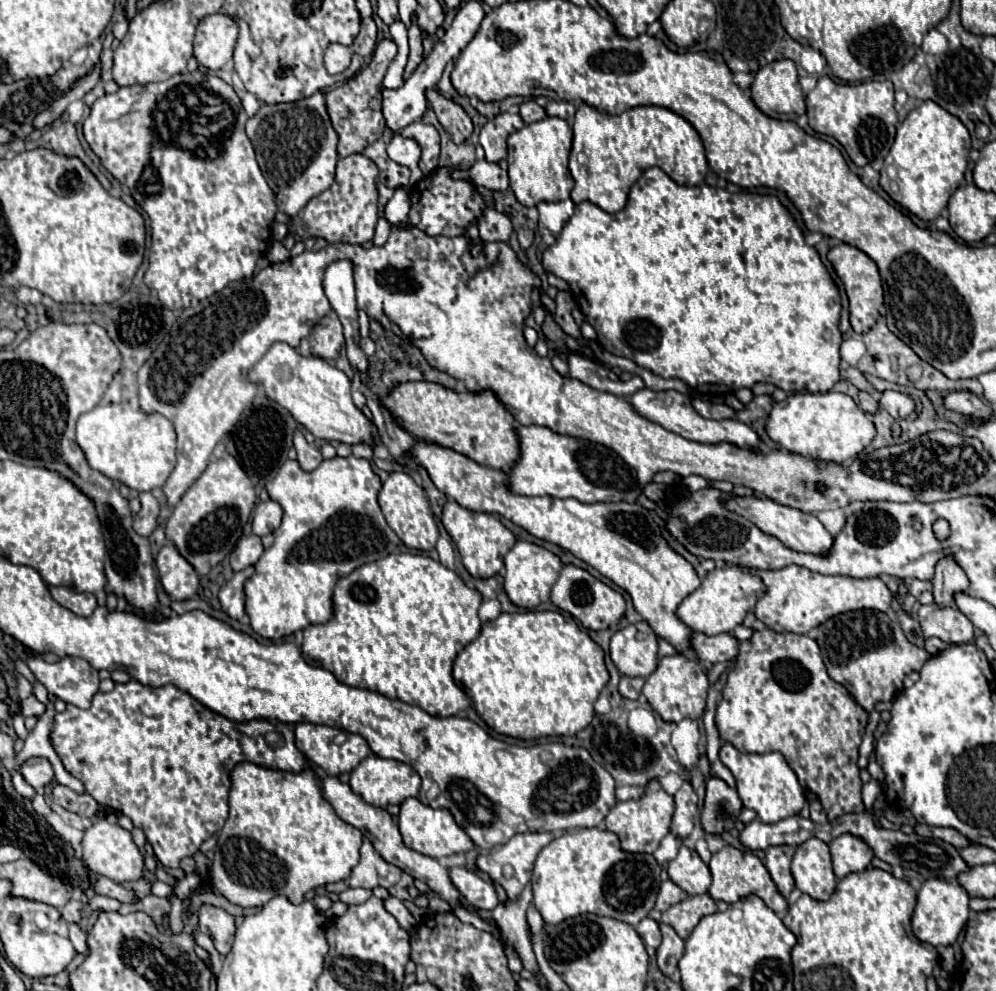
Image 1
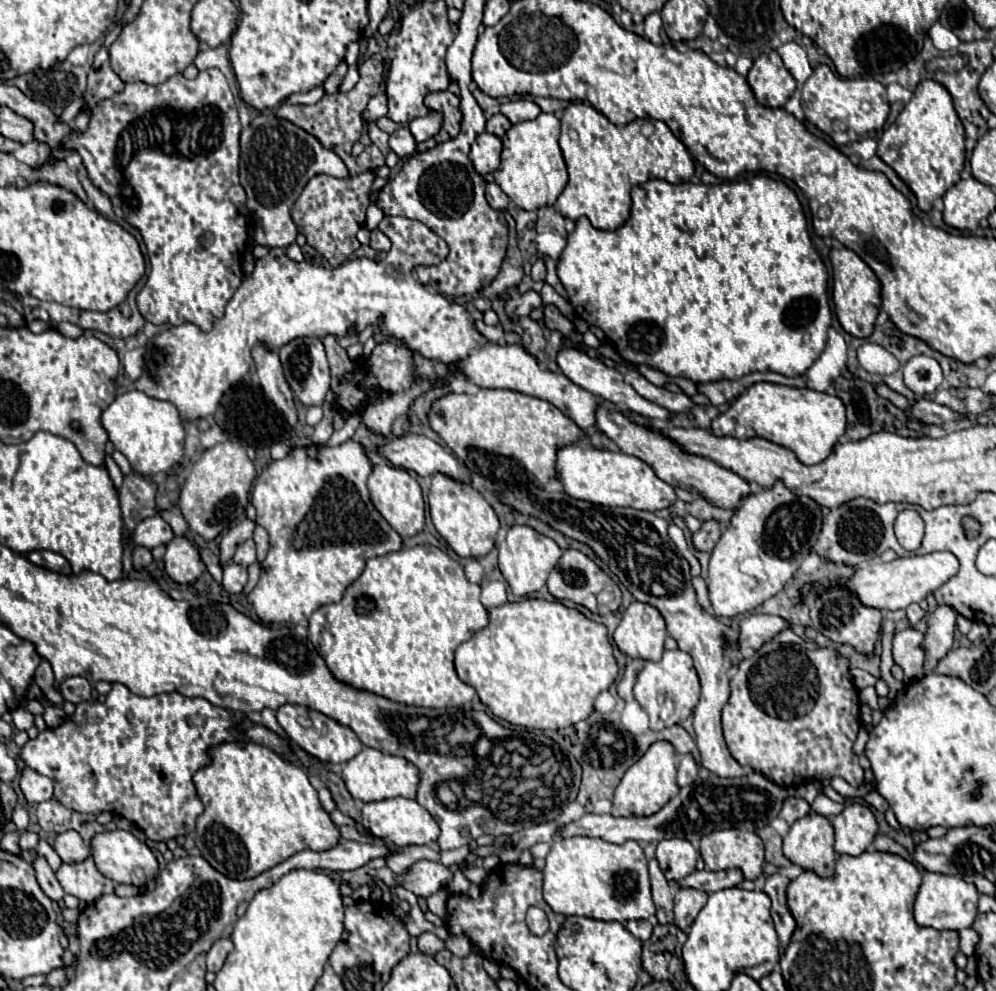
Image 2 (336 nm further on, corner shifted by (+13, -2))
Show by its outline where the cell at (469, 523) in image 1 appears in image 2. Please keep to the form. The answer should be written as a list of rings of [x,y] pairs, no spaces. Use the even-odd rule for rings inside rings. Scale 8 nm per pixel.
[[[441,473],[433,477],[429,489],[429,513],[437,533],[447,541],[447,545],[459,557],[485,557],[495,547],[495,537],[499,531],[499,519],[485,497],[469,485],[457,483]]]

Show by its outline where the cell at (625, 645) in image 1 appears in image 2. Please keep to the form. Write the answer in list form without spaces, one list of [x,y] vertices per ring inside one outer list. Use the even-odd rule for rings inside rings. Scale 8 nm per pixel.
[[[633,601],[613,633],[619,651],[629,659],[659,661],[667,637],[665,621],[653,605]]]

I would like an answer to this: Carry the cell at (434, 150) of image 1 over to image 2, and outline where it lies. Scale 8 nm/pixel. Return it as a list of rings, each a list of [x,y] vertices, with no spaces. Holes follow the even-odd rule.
[[[429,111],[427,117],[419,117],[409,123],[409,129],[411,129],[417,143],[431,139],[439,131],[439,127],[441,127],[441,115],[435,111]]]

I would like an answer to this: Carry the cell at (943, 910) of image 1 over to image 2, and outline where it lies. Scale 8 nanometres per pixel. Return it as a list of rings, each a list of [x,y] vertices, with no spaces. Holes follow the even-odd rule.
[[[923,873],[923,883],[915,897],[915,923],[921,927],[933,927],[937,931],[961,931],[971,927],[977,917],[979,893],[973,883],[961,877],[945,877],[939,873]]]

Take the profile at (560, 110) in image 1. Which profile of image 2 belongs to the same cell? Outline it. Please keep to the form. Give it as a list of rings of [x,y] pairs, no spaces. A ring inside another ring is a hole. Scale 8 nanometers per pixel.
[[[519,99],[519,101],[509,101],[501,105],[501,113],[509,117],[511,123],[521,123],[535,119],[541,113],[541,107],[529,99]]]

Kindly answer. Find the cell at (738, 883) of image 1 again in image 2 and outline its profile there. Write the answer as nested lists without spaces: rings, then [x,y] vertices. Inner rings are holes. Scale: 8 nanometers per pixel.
[[[723,829],[701,839],[701,857],[707,871],[739,869],[747,881],[763,875],[763,841],[751,831]]]

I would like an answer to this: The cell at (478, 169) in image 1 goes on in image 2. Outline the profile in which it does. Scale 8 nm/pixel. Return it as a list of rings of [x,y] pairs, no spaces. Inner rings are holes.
[[[495,182],[487,183],[485,196],[493,209],[505,209],[507,203],[509,203],[509,199],[505,197],[505,193],[499,189],[499,185]]]

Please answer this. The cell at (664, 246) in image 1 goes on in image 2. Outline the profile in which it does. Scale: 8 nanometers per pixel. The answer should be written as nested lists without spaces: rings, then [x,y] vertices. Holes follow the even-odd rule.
[[[753,175],[749,181],[729,181],[719,185],[695,185],[695,183],[667,183],[663,179],[649,179],[631,189],[631,215],[615,231],[595,229],[587,217],[577,219],[575,231],[567,235],[567,245],[557,263],[557,275],[567,291],[569,303],[573,305],[577,317],[585,319],[589,325],[597,325],[605,337],[613,343],[617,353],[631,363],[649,365],[667,377],[685,377],[695,383],[713,383],[723,379],[741,379],[753,371],[775,371],[785,377],[803,375],[819,357],[827,343],[827,331],[831,327],[831,309],[827,295],[827,269],[813,249],[803,207],[797,195],[783,183],[767,175]]]

